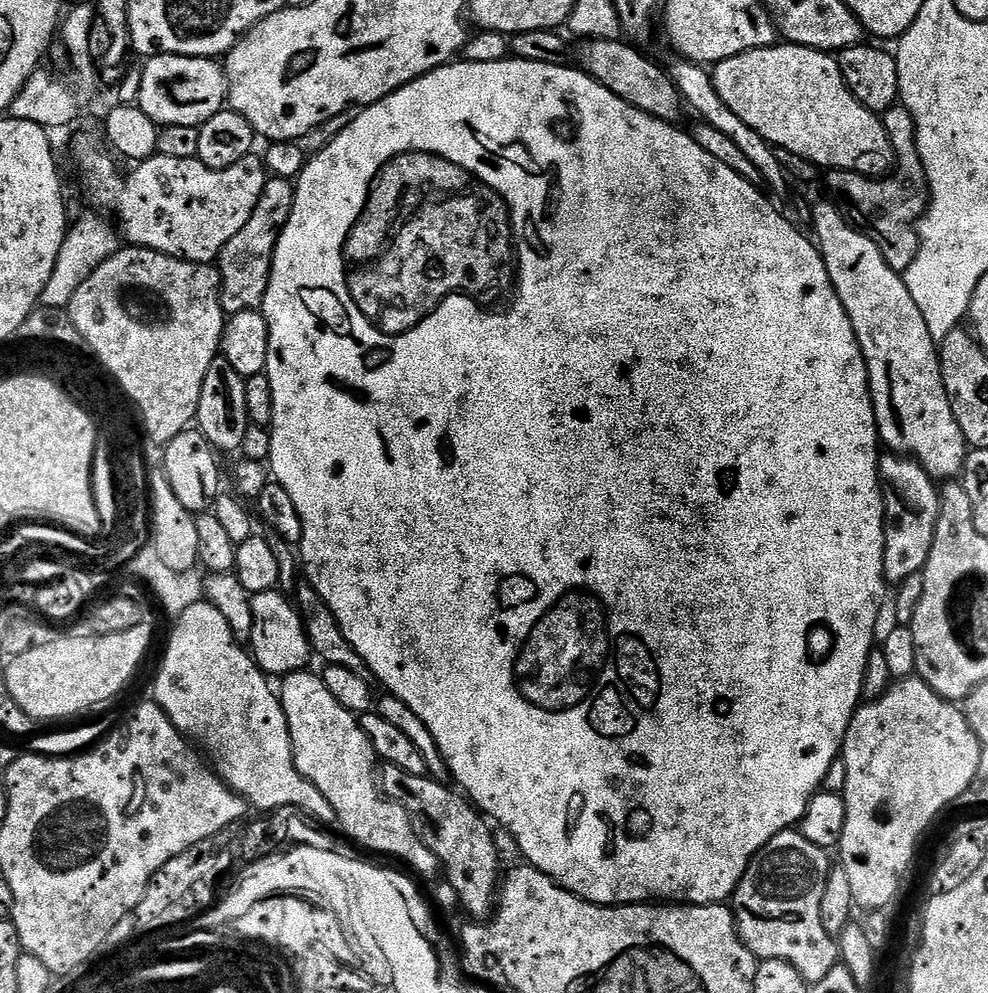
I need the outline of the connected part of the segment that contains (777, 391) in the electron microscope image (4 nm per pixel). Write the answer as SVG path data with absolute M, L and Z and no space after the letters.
M507 58L507 59L508 59L508 60L468 60L468 61L466 61L466 62L465 62L465 64L460 64L460 63L461 63L461 62L453 62L453 63L451 63L451 64L444 64L444 65L443 65L443 66L441 66L441 68L436 68L436 69L435 69L435 70L434 70L434 71L433 71L433 72L428 72L428 73L427 73L427 74L426 74L426 75L424 75L424 76L419 76L419 78L417 78L417 79L416 79L416 80L415 80L415 81L414 81L414 82L410 82L410 83L409 83L409 84L407 84L407 86L405 86L405 87L404 87L404 88L399 88L399 89L398 89L398 91L396 91L396 92L391 92L391 93L390 93L390 94L389 94L389 95L388 95L388 96L387 96L387 97L386 97L386 99L385 99L385 100L379 100L379 101L378 101L378 102L377 102L377 104L369 104L369 105L367 105L367 107L365 107L365 108L364 108L364 109L363 109L363 110L360 110L360 111L357 111L357 112L356 112L356 113L355 113L355 116L354 116L354 118L353 118L353 120L352 120L352 121L351 121L351 122L350 122L350 126L346 126L346 130L342 130L342 134L338 134L338 138L334 138L334 142L330 142L330 146L326 146L326 147L325 147L325 148L323 148L323 150L322 150L322 151L320 151L320 152L317 152L317 153L315 153L315 155L313 155L313 156L312 156L312 157L311 157L311 159L309 159L309 160L308 160L308 161L307 161L307 164L305 164L305 165L304 165L304 170L303 170L303 172L302 172L302 173L300 173L300 175L299 175L299 177L298 177L298 179L297 179L297 180L296 180L296 181L295 181L295 185L296 185L296 193L295 193L295 194L294 194L294 206L293 206L293 207L292 207L292 209L291 209L291 210L290 210L290 218L289 218L289 219L288 219L288 221L287 221L287 222L286 222L286 226L285 226L285 227L284 227L284 228L283 228L283 230L281 230L281 231L280 231L280 237L279 237L279 238L278 238L278 242L277 242L277 243L276 243L276 253L275 253L275 254L274 254L274 258L273 258L273 259L272 259L272 273L271 273L271 274L270 274L270 282L269 282L269 283L268 283L268 289L267 289L267 290L266 290L266 298L265 298L265 299L264 299L264 306L263 306L263 309L262 309L262 311L263 311L263 313L264 313L264 317L265 317L265 318L266 318L266 322L267 322L267 323L268 323L268 329L269 329L269 330L270 330L270 354L266 354L266 366L265 366L265 367L264 367L264 372L265 372L265 373L266 373L266 375L267 375L267 378L268 378L268 381L269 381L269 382L270 382L270 390L271 390L271 391L272 391L272 393L273 393L273 394L274 394L274 418L273 418L273 419L272 419L272 426L271 426L271 429L270 429L270 431L271 431L271 433L272 433L272 445L271 445L271 446L270 446L270 454L269 454L269 455L268 455L268 460L269 460L269 461L270 461L270 472L271 472L271 475L272 475L272 476L273 476L273 477L274 477L274 480L275 480L275 483L277 483L277 484L280 484L280 485L282 485L282 486L283 486L283 488L284 488L284 489L285 489L285 490L286 490L286 494L290 494L290 498L294 498L294 506L295 506L295 507L296 507L296 509L297 509L297 510L298 510L298 514L299 514L299 515L300 515L300 521L302 521L302 522L303 522L303 523L304 523L304 533L303 533L303 534L302 534L302 538L301 538L301 539L300 539L300 543L299 543L299 545L298 545L298 556L299 556L299 559L300 559L300 560L301 560L301 561L302 561L302 572L303 572L303 575L304 575L304 572L305 572L305 574L306 574L306 575L308 575L308 578L306 578L306 580L307 580L307 583L308 583L308 584L309 584L309 585L311 585L311 587L312 587L312 589L313 589L313 590L314 590L314 591L316 591L316 592L317 592L317 594L318 594L318 595L319 595L319 596L320 596L320 598L321 598L321 600L322 600L322 601L323 601L323 602L324 602L324 604L325 604L325 606L327 606L327 607L328 607L328 608L329 608L329 610L330 610L330 611L331 611L331 612L332 612L332 614L333 614L333 616L334 616L334 618L335 618L335 619L336 619L336 620L337 620L337 624L338 624L338 626L339 626L339 627L340 627L340 628L341 628L341 632L342 632L342 634L344 634L344 635L345 635L345 637L346 637L346 638L347 638L347 639L348 639L348 640L349 640L349 644L350 644L350 646L351 646L351 647L352 647L352 648L353 648L353 650L355 650L355 651L356 651L356 652L357 652L357 653L358 653L358 655L360 655L360 656L361 656L361 657L362 657L362 658L363 658L363 659L364 659L364 662L365 662L365 664L366 664L366 666L367 666L367 667L368 667L368 668L369 668L369 669L370 669L370 670L371 670L371 672L372 672L372 674L373 674L373 677L375 677L375 679L376 679L376 680L377 680L377 681L379 681L379 679L380 679L380 680L381 680L381 682L382 682L382 683L384 683L384 684L385 684L385 686L386 686L386 687L388 687L388 688L385 688L385 689L387 689L387 691L388 691L388 692L389 692L389 693L391 693L391 695L394 695L394 696L397 696L397 697L398 697L398 698L402 698L402 702L406 702L406 706L410 706L410 710L414 710L414 714L418 714L418 718L422 718L422 722L426 722L426 726L427 726L427 727L428 727L428 729L429 729L429 730L430 730L430 734L434 734L434 742L438 742L438 750L439 750L439 751L440 751L440 753L441 753L441 754L442 754L442 758L443 758L443 759L444 759L444 761L445 761L445 762L446 762L446 766L447 766L447 767L448 767L448 770L449 770L449 773L450 773L450 776L451 776L451 779L453 779L453 778L454 778L454 779L456 779L456 780L457 780L457 782L456 782L456 781L455 781L455 783L456 783L456 784L457 784L457 785L459 785L459 787L460 787L460 788L461 788L461 789L462 789L462 792L463 792L463 795L464 795L464 796L465 796L465 797L467 797L467 799L468 799L468 800L469 800L469 801L471 801L471 803L472 803L472 804L473 804L473 805L475 805L475 807L476 807L476 808L477 808L477 809L479 809L479 811L480 811L480 812L481 812L481 813L483 813L483 815L484 815L484 816L485 816L485 817L488 817L488 818L491 818L491 819L492 819L492 820L493 820L493 821L495 821L495 820L494 820L494 819L496 819L496 820L497 820L497 822L498 822L498 823L500 823L500 824L504 824L504 828L505 828L505 830L506 830L506 831L508 831L508 832L509 832L509 834L510 834L510 835L512 835L512 836L513 836L513 838L514 838L514 839L516 839L516 844L517 844L517 846L518 846L518 847L520 847L520 852L521 852L521 854L522 854L522 855L524 855L524 857L523 857L523 859L524 859L524 860L525 860L525 861L527 861L527 863L529 863L529 864L531 864L531 865L532 865L532 867L533 867L533 868L536 868L536 869L537 869L537 870L538 870L538 871L539 871L539 872L544 872L544 873L545 873L545 874L546 874L546 875L548 875L548 876L551 876L551 877L552 877L552 879L553 879L553 880L555 880L555 881L556 881L556 883L557 883L557 884L560 884L560 885L562 885L562 886L563 886L563 887L564 887L564 889L565 889L565 890L567 890L567 891L568 891L568 892L572 892L572 893L573 893L573 894L575 894L575 896L581 896L581 897L582 897L582 899L583 899L583 900L589 900L589 902L590 902L590 903L591 903L591 904L603 904L603 905L605 905L605 906L615 906L615 905L617 905L617 904L643 904L643 903L645 903L645 902L679 902L679 903L681 903L681 904L718 904L718 903L721 903L721 902L724 902L724 901L727 901L727 900L728 900L728 899L729 899L729 897L731 897L731 895L732 895L732 893L733 893L733 892L735 892L735 891L736 891L736 887L737 887L737 886L738 886L738 882L739 882L739 881L740 881L740 879L741 879L741 878L742 878L742 874L746 874L746 870L747 870L747 869L748 869L748 863L749 863L749 862L751 862L751 860L752 860L752 859L753 859L753 858L754 858L754 857L756 857L756 856L757 856L757 854L758 854L758 853L759 853L759 852L760 852L760 851L762 851L762 849L764 849L764 848L765 848L765 847L766 847L766 845L768 845L768 844L769 844L769 843L770 843L770 841L772 841L772 839L774 839L774 837L775 837L775 836L777 836L777 835L778 835L778 834L779 834L779 833L780 833L780 832L787 832L787 831L789 831L789 829L791 829L791 828L792 828L792 827L793 827L793 826L796 826L796 825L799 825L799 822L800 822L800 819L802 819L802 818L803 818L803 816L804 816L804 815L805 815L805 814L806 814L806 806L807 806L807 805L808 805L808 804L809 804L809 802L810 802L810 801L812 801L812 798L813 798L813 796L815 796L815 795L816 795L816 793L817 793L817 792L819 792L819 791L821 791L821 788L822 788L822 785L823 785L823 783L824 783L824 779L825 779L825 778L826 778L826 770L830 770L830 766L831 766L831 765L832 765L832 763L834 763L834 761L835 761L835 760L836 760L836 759L837 759L837 758L838 758L838 757L839 757L839 756L840 756L840 755L841 755L841 752L842 752L842 749L843 749L843 747L844 747L844 739L845 739L845 738L846 738L846 734L847 734L847 733L848 733L848 727L849 727L849 726L850 726L850 722L851 722L851 721L852 721L852 715L853 715L853 714L855 714L855 713L856 713L856 709L857 709L857 708L859 708L859 707L861 707L861 704L862 704L862 693L863 693L863 690L864 690L864 675L865 675L865 674L866 674L866 666L867 666L867 665L868 665L868 655L870 655L870 654L871 654L871 653L872 653L872 652L873 652L873 650L874 650L874 644L872 644L872 639L874 639L874 638L875 638L875 636L876 636L876 623L878 623L878 622L879 622L879 620L880 620L880 603L882 603L882 602L883 602L883 600L884 600L884 588L885 588L885 589L886 589L886 581L885 581L885 579L884 579L884 493L883 493L883 491L882 491L882 481L881 481L881 479L880 479L880 458L881 458L881 455L882 455L882 448L881 448L881 445L880 445L880 444L879 444L879 443L878 443L878 433L877 433L877 430L876 430L876 415L875 415L875 414L874 414L874 405L872 405L872 391L871 391L871 390L870 390L870 389L869 389L869 388L868 388L868 367L867 367L867 366L866 366L866 362L865 362L865 361L864 361L864 355L863 355L863 354L862 354L862 350L861 350L861 349L860 349L860 343L859 343L859 342L858 342L858 338L857 338L857 337L856 337L856 335L855 335L855 334L854 334L854 326L853 326L853 325L852 325L852 323L851 323L851 322L850 322L850 318L849 318L849 317L848 317L848 315L847 315L847 314L846 314L846 310L845 310L845 309L844 309L844 307L843 307L843 306L842 306L842 302L841 302L841 301L840 301L840 299L839 299L839 298L838 298L838 294L837 294L837 293L836 293L836 291L835 291L835 290L834 290L834 286L833 286L833 285L832 285L832 283L831 283L831 282L830 282L830 274L829 274L829 273L828 273L828 271L827 271L827 270L826 270L826 266L825 266L825 265L824 265L824 260L823 260L823 258L821 258L821 256L820 256L820 250L819 250L819 247L817 247L817 245L816 245L816 244L815 244L815 243L813 243L813 241L812 241L812 240L811 240L811 239L809 239L809 237L808 237L808 240L809 240L809 241L808 241L808 240L807 240L807 238L806 238L806 237L804 237L804 236L803 236L803 234L802 234L802 233L800 233L800 232L799 232L799 230L800 230L800 231L801 231L801 229L800 229L800 228L799 228L799 227L797 227L797 225L796 225L796 224L795 224L795 223L793 223L793 221L792 221L792 220L791 220L791 222L792 222L792 224L793 224L793 225L792 225L792 224L791 224L791 222L790 222L790 221L788 221L788 220L787 220L787 218L786 218L786 217L784 217L784 216L780 216L780 212L779 212L779 210L778 210L778 209L776 209L776 208L775 208L775 206L774 206L774 205L772 205L772 204L771 204L771 202L770 202L770 201L768 201L768 200L767 200L767 198L766 198L766 197L764 197L764 196L763 196L763 194L762 194L762 193L760 193L760 191L761 191L761 189L760 189L760 188L759 188L759 187L757 187L757 185L754 185L754 184L751 184L751 183L750 183L750 182L746 182L746 178L742 178L742 177L741 177L741 176L740 176L740 175L739 175L739 174L737 174L737 173L736 173L736 172L735 172L735 171L734 171L734 170L730 170L730 166L722 166L722 162L718 162L718 158L714 158L714 154L710 154L710 153L709 153L709 152L707 152L707 151L706 151L706 149L705 149L705 148L703 148L703 147L702 147L702 146L698 146L698 142L697 142L697 141L696 141L696 137L695 137L695 135L692 135L692 134L689 134L689 133L688 133L688 136L687 136L687 134L686 134L686 133L684 133L684 132L683 132L683 130L682 130L682 129L680 129L680 126L677 126L677 125L676 125L676 124L667 124L667 122L665 122L665 121L664 121L664 120L659 120L659 119L658 119L658 118L654 118L654 117L653 117L653 116L651 116L651 115L650 115L650 114L646 114L646 113L645 113L645 112L643 112L643 111L642 111L642 110L638 110L638 109L637 109L637 108L635 108L635 107L634 107L634 106L630 106L630 105L629 105L629 104L627 104L627 102L625 102L625 100L623 100L623 99L622 99L622 98L618 98L618 94L614 94L614 93L613 93L613 92L611 92L611 91L610 91L610 90L606 90L606 86L602 86L602 85L601 85L601 84L599 84L599 82L597 82L597 80L596 80L596 79L595 79L595 78L594 78L594 77L592 77L592 76L590 76L590 75L588 75L588 73L587 73L587 72L585 72L585 71L583 71L583 70L581 70L581 69L580 69L580 68L579 68L579 67L576 67L576 66L565 66L565 65L563 65L563 64L547 64L547 63L546 63L546 62L526 62L526 61L525 61L525 60L518 60L518 59L515 59L515 58Z

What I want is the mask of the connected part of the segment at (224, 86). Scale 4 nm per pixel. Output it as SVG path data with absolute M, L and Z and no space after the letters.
M149 56L142 64L142 90L138 107L158 126L199 128L228 104L228 78L215 59L206 56Z

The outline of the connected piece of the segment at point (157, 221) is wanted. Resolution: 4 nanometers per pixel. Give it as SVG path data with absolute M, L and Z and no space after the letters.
M80 132L72 140L72 160L80 171L80 184L88 191L89 202L96 208L105 208L106 211L120 216L118 228L129 245L153 248L156 252L195 264L219 261L220 252L226 242L230 242L230 238L234 238L234 234L238 234L242 226L250 222L250 214L254 214L270 179L265 161L256 154L242 158L242 162L222 170L206 166L199 158L170 158L157 154L148 160L139 161L133 167L136 169L124 180L123 174L112 161L113 153L101 137L100 140L88 132Z

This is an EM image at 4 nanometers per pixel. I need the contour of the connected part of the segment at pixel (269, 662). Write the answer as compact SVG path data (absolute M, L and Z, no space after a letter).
M280 590L258 592L252 597L254 626L250 655L257 666L272 678L283 678L289 676L291 672L305 671L309 667L308 659L313 659L314 656L297 605L289 597L288 600Z

